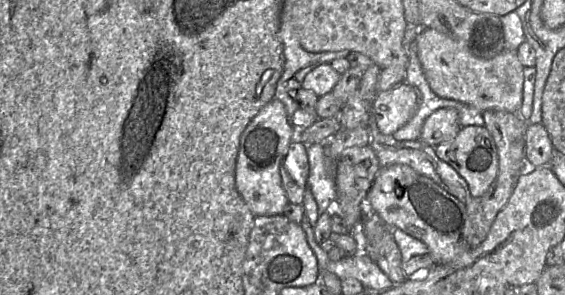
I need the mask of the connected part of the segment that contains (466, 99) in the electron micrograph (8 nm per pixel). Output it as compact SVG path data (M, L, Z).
M423 27L416 38L417 54L431 90L441 98L462 102L483 112L499 110L520 114L523 98L524 66L516 51L504 49L491 59L483 59L472 54L467 44L460 39L438 30Z

